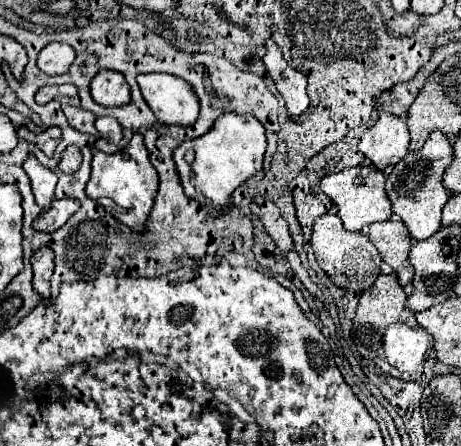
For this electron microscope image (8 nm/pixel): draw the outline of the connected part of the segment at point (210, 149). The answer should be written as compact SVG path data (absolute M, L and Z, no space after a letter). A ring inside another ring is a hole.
M222 114L214 126L198 138L186 140L176 152L174 152L174 164L178 170L180 184L184 188L184 194L198 204L210 206L214 210L224 210L230 204L230 194L234 188L244 184L250 176L254 176L262 168L262 158L266 150L266 134L264 126L252 116L252 114ZM192 148L196 152L192 164L184 164L184 150Z

